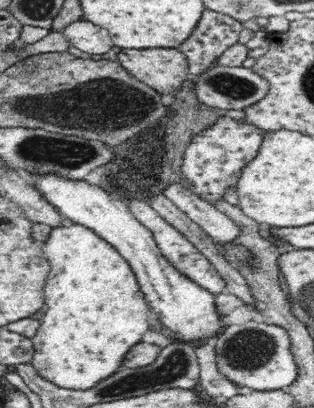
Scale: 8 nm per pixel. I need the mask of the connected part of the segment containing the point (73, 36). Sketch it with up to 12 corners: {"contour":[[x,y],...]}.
{"contour":[[89,20],[62,29],[69,46],[103,56],[114,47],[109,31]]}

